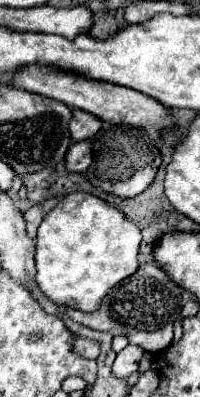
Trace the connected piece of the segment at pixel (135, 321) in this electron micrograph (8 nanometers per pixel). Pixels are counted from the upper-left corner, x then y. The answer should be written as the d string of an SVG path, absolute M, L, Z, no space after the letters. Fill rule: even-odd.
M155 263L141 265L131 277L117 283L99 303L95 311L79 311L67 305L61 307L63 315L71 321L81 323L85 327L107 331L111 335L125 335L131 345L139 345L149 353L159 353L167 349L173 341L173 325L181 317L181 287L167 277L161 267Z

